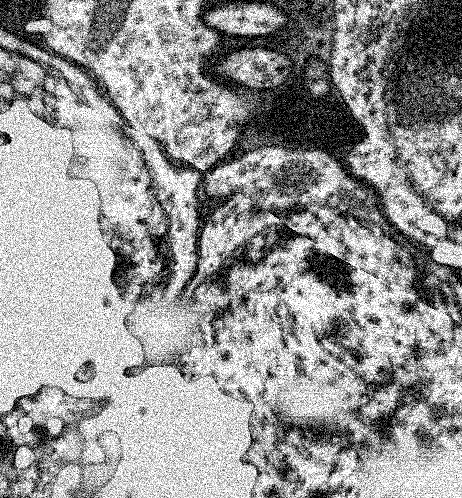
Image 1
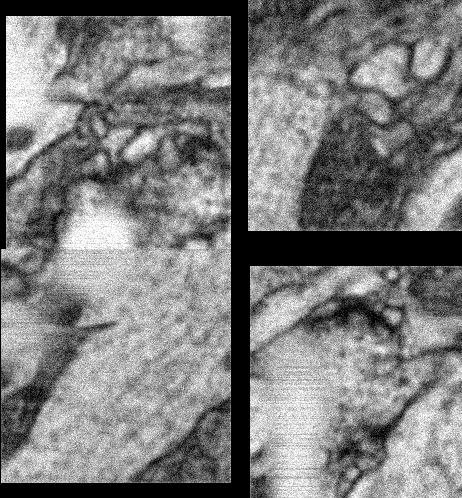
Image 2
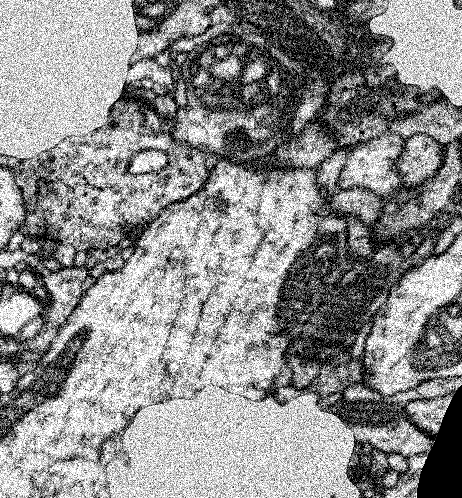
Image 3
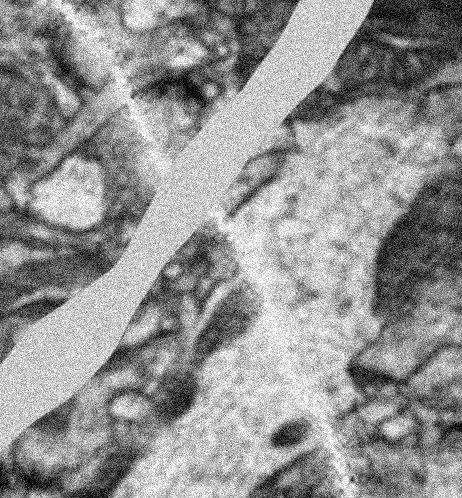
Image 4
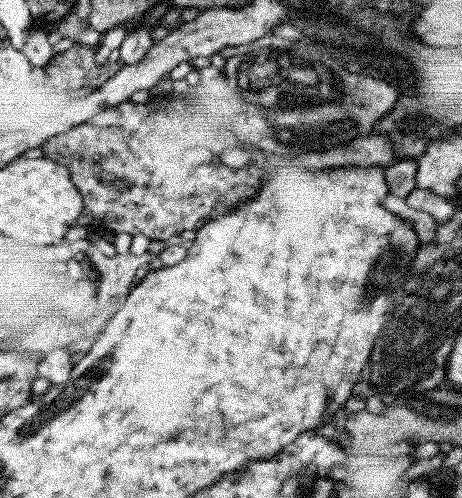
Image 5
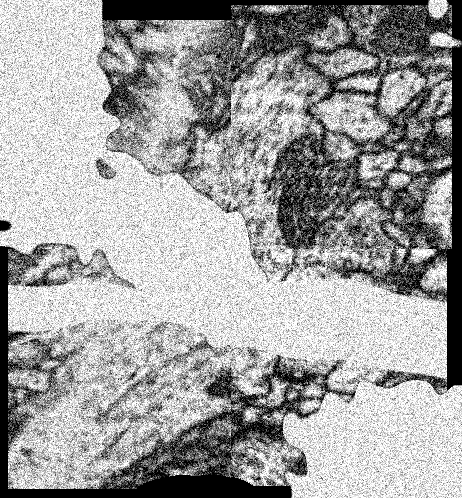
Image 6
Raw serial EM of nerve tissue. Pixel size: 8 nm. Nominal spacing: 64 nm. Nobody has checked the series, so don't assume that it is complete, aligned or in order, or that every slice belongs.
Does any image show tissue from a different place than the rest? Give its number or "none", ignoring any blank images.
1

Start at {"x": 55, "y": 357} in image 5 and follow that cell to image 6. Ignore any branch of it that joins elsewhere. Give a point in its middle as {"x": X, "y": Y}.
{"x": 31, "y": 378}

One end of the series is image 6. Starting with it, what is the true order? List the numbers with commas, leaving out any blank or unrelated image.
6, 4, 2, 3, 5

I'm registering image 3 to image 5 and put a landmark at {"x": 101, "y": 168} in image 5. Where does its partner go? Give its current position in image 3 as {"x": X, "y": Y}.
{"x": 38, "y": 175}

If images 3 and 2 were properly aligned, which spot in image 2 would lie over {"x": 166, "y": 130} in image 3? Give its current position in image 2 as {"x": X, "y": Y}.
{"x": 396, "y": 338}

